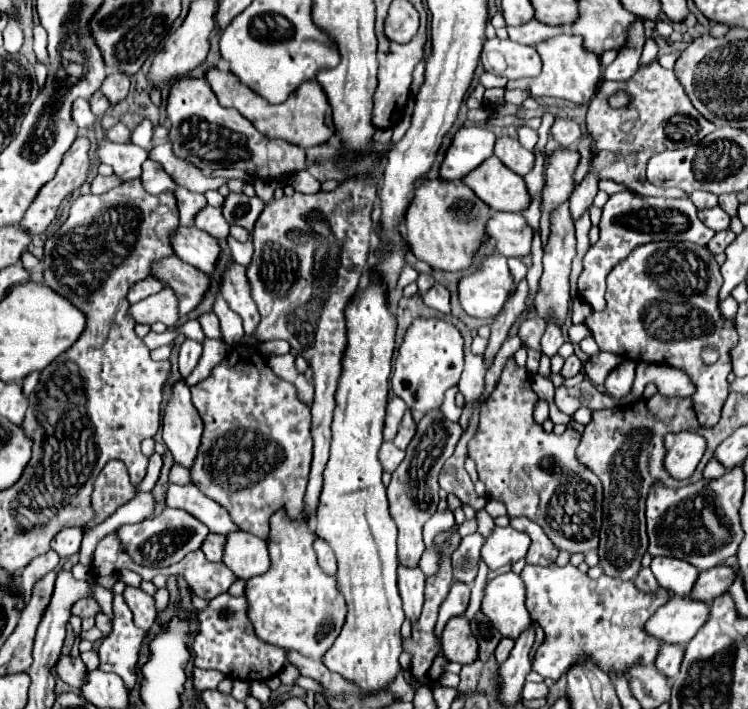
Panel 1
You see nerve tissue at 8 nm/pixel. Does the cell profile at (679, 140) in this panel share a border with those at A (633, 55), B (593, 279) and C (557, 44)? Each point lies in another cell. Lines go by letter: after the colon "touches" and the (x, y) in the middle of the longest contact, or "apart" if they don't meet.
A: touches (623, 80)
B: touches (646, 195)
C: touches (593, 95)

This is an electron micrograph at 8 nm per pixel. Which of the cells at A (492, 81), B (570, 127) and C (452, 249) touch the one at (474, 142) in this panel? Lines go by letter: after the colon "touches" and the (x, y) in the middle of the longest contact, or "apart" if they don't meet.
A: apart
B: apart
C: touches (449, 180)

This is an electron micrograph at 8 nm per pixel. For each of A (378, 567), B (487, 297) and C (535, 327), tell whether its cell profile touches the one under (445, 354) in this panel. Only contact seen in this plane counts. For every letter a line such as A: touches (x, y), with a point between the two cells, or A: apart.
A: touches (389, 378)
B: apart
C: apart

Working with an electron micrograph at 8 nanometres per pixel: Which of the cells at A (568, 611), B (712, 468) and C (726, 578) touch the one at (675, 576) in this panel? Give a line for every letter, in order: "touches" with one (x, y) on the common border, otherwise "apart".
A: touches (667, 588)
B: apart
C: touches (694, 583)

